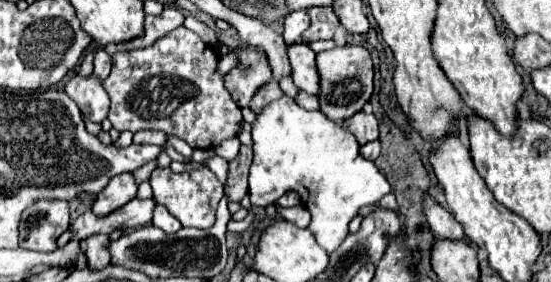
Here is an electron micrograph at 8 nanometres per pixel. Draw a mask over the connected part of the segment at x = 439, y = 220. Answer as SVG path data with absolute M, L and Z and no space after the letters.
M431 195L425 197L423 209L425 209L427 221L429 221L429 225L431 225L431 229L435 231L437 237L453 239L453 241L455 239L461 239L461 241L467 239L467 235L463 231L463 225L459 221L455 221L455 217L449 211L445 211L441 205L437 205Z

